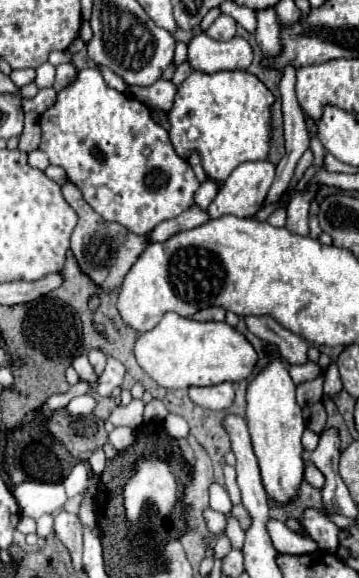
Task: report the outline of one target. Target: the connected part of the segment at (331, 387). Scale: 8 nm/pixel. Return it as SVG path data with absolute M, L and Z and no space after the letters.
M330 363L328 371L324 375L324 399L332 399L340 391L342 391L342 381L338 375L338 367L336 367L336 363Z

